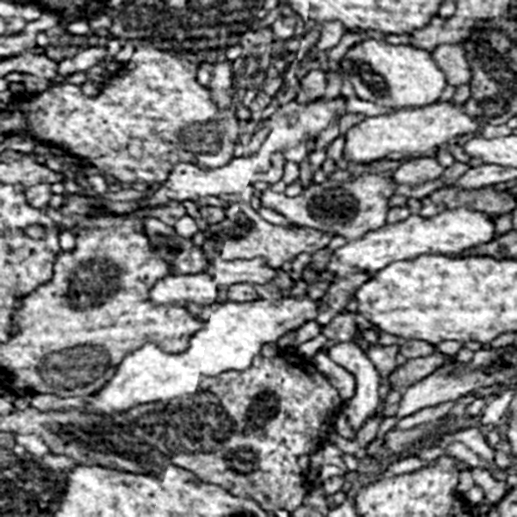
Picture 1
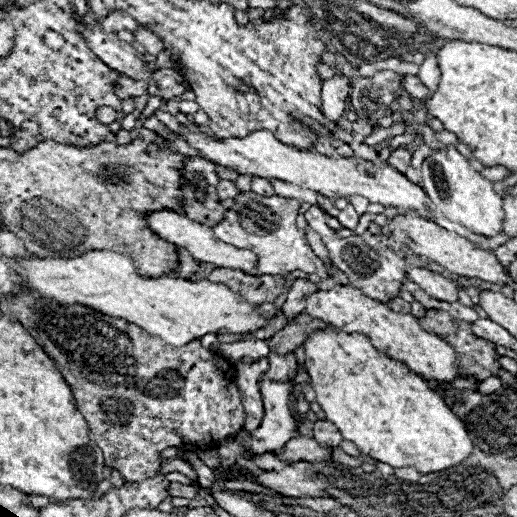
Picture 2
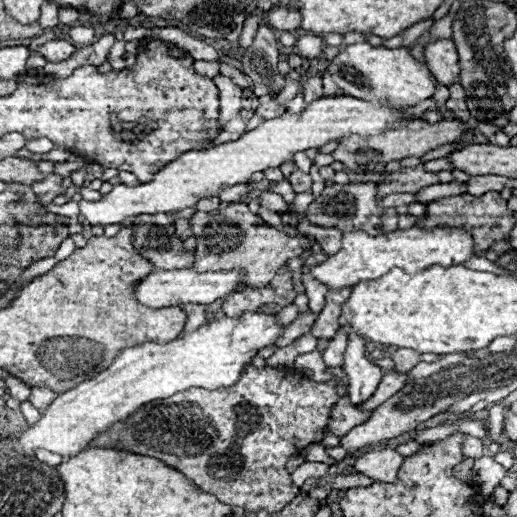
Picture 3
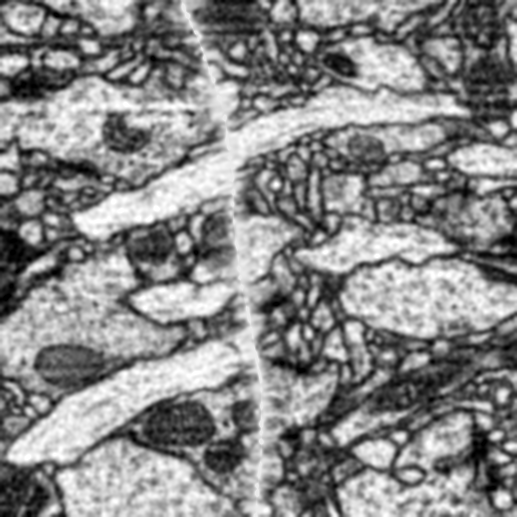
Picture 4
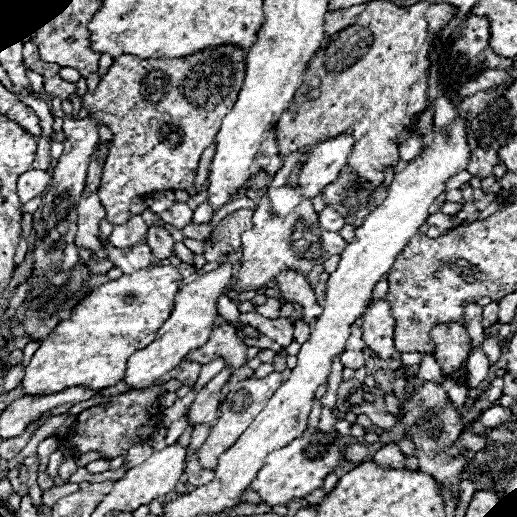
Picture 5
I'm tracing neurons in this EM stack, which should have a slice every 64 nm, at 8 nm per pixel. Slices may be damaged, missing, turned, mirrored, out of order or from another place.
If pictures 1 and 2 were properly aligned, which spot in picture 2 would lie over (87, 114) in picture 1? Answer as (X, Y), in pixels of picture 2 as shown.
(221, 43)

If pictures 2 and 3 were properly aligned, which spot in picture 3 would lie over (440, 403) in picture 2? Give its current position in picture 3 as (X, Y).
(487, 274)

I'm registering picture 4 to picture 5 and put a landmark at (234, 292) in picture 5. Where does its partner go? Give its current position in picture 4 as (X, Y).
(301, 234)

